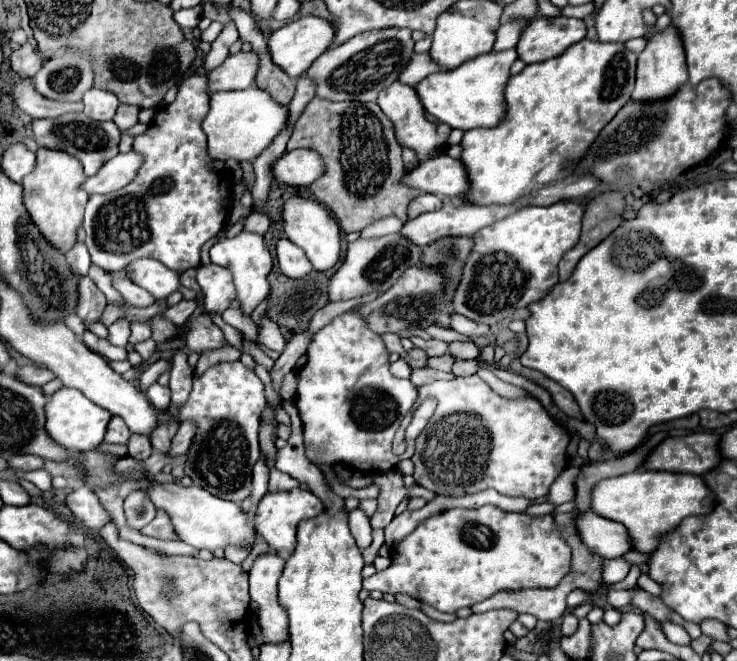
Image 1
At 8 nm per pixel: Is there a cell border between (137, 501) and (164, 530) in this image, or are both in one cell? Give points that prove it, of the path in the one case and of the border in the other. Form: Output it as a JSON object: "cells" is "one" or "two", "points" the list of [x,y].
{"cells":"two","points":[[140,532],[144,526],[147,526],[154,520],[157,511]]}

